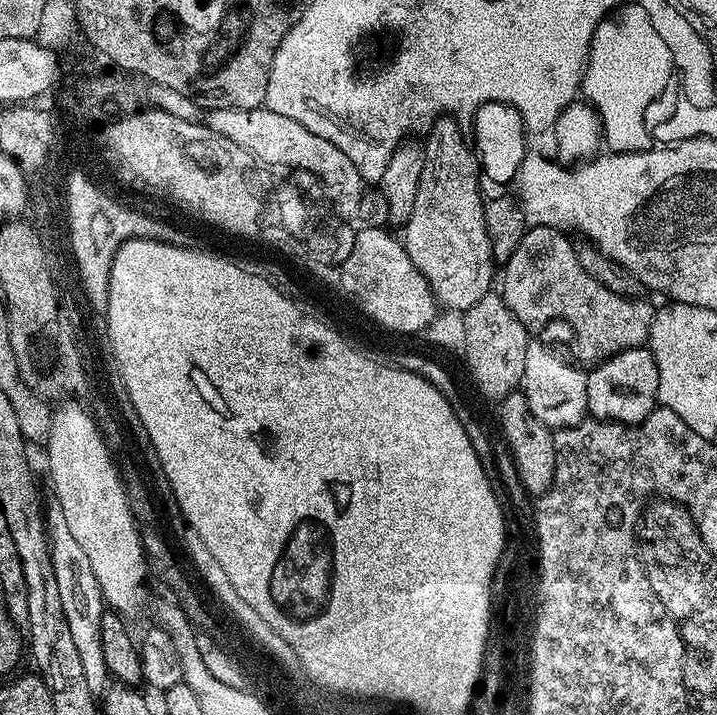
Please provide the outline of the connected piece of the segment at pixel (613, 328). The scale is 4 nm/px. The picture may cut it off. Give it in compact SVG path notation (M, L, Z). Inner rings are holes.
M541 224L529 227L503 265L502 295L518 322L533 326L565 320L576 339L575 359L584 366L595 366L622 350L647 345L653 305L648 305L647 299L619 296L606 290L606 286L598 286L598 282L582 270L573 241L564 236L567 235L559 228Z

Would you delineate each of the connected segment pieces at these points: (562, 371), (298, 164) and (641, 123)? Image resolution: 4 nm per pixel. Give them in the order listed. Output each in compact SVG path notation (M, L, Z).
M529 339L526 346L526 370L520 379L520 388L534 418L553 430L573 427L586 419L588 378L583 367L572 364L567 364L558 353L551 352L542 341Z
M266 106L259 108L218 108L213 107L212 113L206 119L207 127L218 134L230 138L230 142L238 142L242 150L259 160L265 166L277 164L280 168L301 168L312 176L317 176L324 183L330 199L336 203L340 212L356 212L363 204L368 204L372 196L367 192L365 181L361 180L354 162L334 146L334 142L327 135L319 136L307 128L303 119L274 114Z
M628 2L621 3L620 7L615 9L611 14L605 15L601 20L600 25L594 30L592 35L592 45L588 51L588 63L584 66L584 78L582 81L582 96L588 104L592 105L595 112L600 117L600 127L603 129L603 143L606 145L609 153L615 154L617 152L647 152L649 148L653 147L650 134L647 132L647 118L648 108L651 106L651 102L658 94L663 93L663 88L666 86L666 82L669 81L669 61L670 53L666 50L665 43L661 41L661 35L658 34L658 30L654 30L654 22L650 22L649 15L646 14L646 10L642 8L640 3Z

